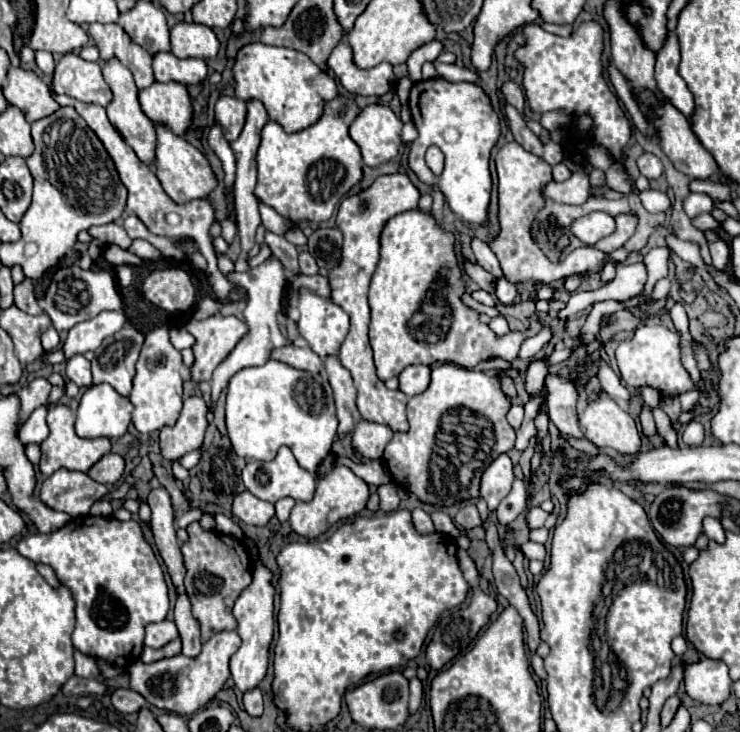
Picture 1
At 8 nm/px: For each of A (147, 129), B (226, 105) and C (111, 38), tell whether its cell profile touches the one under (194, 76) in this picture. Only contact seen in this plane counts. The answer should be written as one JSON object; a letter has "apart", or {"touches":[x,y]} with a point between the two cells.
{"A":"apart","B":"apart","C":{"touches":[153,69]}}

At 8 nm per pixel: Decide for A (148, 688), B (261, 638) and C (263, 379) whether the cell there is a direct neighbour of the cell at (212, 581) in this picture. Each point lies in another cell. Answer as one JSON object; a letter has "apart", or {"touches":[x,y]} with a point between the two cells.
{"A":{"touches":[218,632]},"B":{"touches":[240,594]},"C":"apart"}

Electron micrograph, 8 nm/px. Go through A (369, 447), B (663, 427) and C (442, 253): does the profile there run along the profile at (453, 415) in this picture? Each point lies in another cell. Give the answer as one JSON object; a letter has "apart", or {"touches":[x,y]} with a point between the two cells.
{"A":{"touches":[385,446]},"B":"apart","C":{"touches":[453,364]}}

